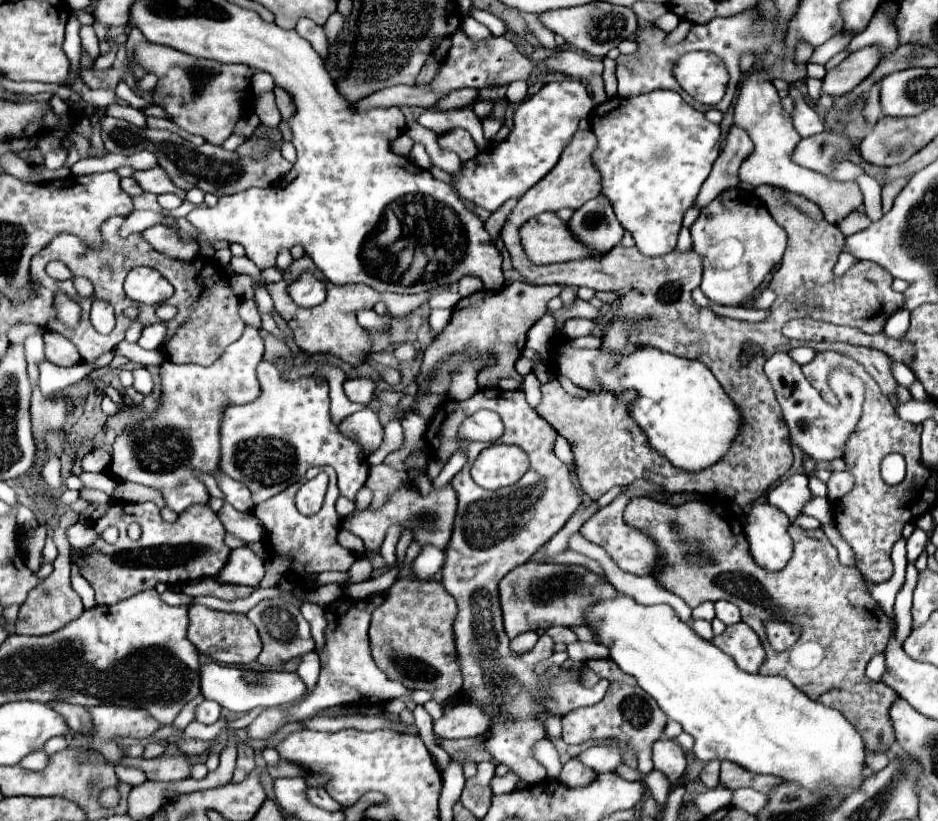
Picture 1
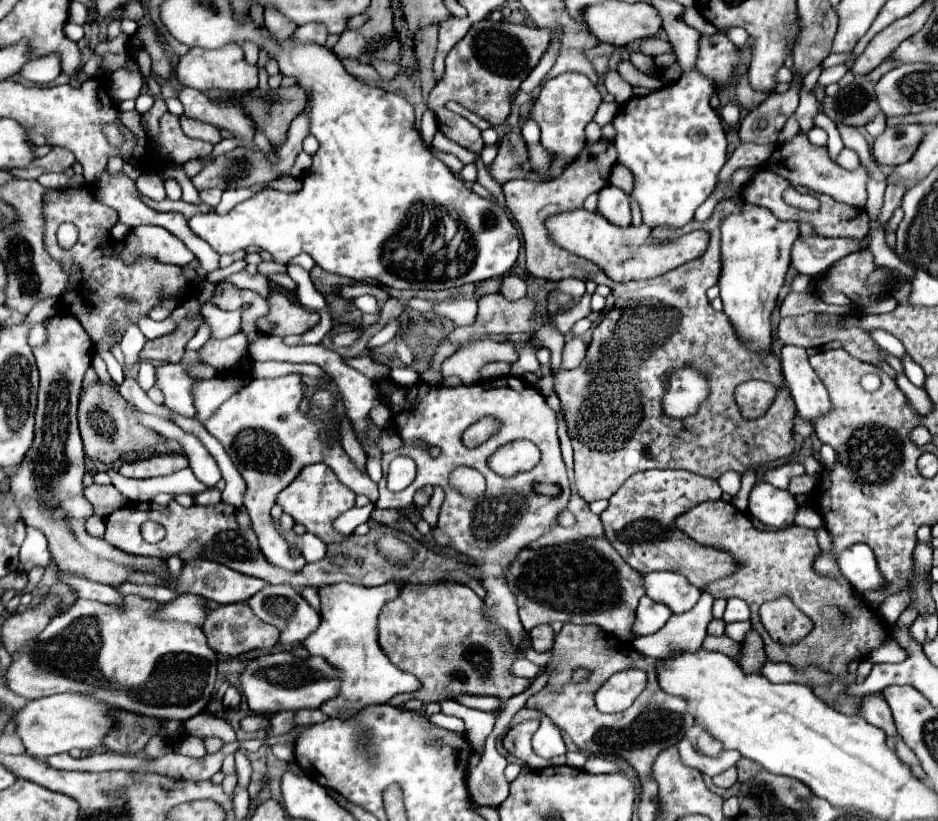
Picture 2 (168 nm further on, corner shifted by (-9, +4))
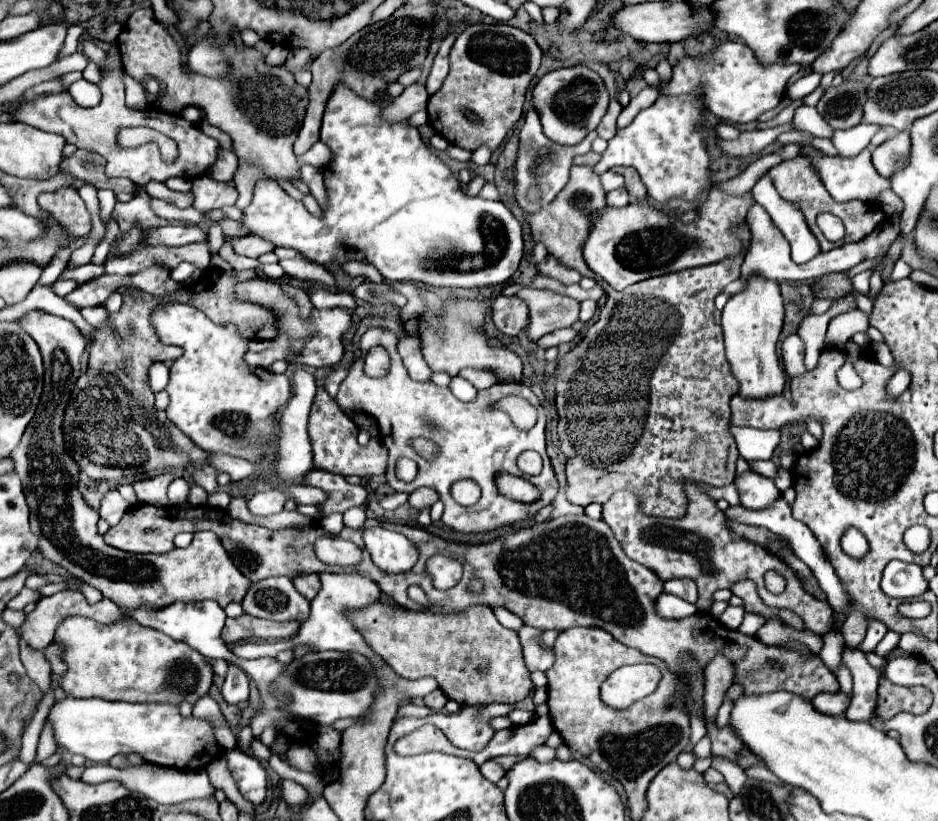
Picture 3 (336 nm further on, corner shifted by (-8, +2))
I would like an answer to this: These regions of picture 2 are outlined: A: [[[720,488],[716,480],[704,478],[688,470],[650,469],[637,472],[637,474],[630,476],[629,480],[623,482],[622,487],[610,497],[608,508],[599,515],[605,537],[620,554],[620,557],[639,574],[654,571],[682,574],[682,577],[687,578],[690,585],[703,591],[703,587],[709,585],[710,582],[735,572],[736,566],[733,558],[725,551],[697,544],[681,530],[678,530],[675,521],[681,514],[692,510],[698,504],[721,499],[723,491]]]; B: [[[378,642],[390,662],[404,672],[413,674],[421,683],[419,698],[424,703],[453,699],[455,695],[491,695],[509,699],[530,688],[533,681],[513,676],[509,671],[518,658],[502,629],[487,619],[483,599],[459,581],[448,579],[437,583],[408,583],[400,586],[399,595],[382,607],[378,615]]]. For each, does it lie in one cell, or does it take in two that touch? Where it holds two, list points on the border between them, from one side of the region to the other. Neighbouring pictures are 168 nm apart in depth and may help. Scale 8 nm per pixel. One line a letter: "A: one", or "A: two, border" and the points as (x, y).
A: one
B: one

